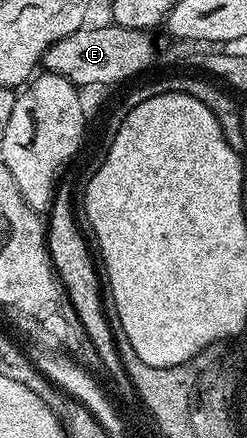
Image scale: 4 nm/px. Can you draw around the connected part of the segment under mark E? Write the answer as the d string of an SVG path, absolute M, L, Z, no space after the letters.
M85 26L80 28L74 34L70 34L66 38L62 38L58 42L54 42L54 46L50 46L50 50L46 50L44 52L44 58L42 61L43 67L47 69L47 71L53 72L54 74L58 74L62 78L66 78L72 84L77 86L85 86L84 84L120 84L123 80L131 81L133 78L131 76L136 76L139 72L144 72L148 67L151 66L152 63L157 62L158 60L158 48L156 52L156 44L152 41L153 33L151 31L145 30L143 28L118 28L115 26L107 26L108 28L91 28L91 26Z

